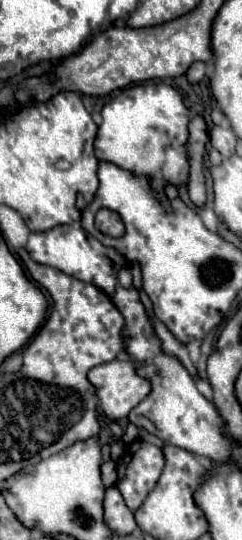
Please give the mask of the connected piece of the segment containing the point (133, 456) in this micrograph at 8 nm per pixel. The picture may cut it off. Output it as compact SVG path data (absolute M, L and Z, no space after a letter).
M139 439L127 447L123 459L117 465L117 489L131 511L137 511L149 491L155 487L163 465L165 457L161 455L159 447Z

